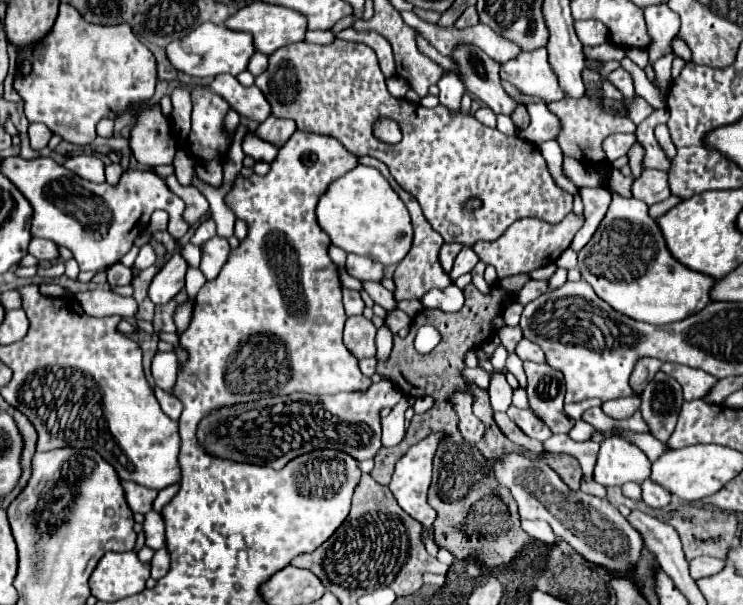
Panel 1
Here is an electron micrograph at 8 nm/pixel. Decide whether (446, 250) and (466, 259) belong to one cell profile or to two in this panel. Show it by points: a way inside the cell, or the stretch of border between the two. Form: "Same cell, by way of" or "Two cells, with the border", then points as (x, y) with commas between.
Two cells, with the border (449, 275), (454, 267), (454, 259), (456, 259), (456, 255), (458, 255), (458, 253), (460, 253), (460, 251), (462, 251), (462, 249), (465, 246)

